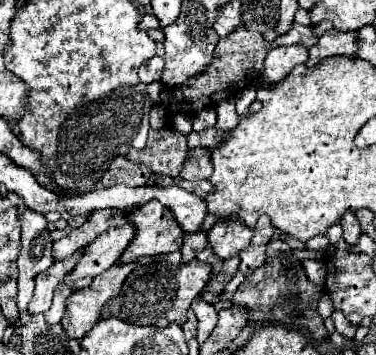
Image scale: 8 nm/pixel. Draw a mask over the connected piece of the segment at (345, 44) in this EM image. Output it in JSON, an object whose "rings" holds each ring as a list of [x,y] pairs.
{"rings":[[[329,30],[323,36],[319,36],[317,44],[309,48],[309,66],[315,66],[315,62],[321,62],[329,56],[353,56],[355,54],[355,32],[337,32]]]}

